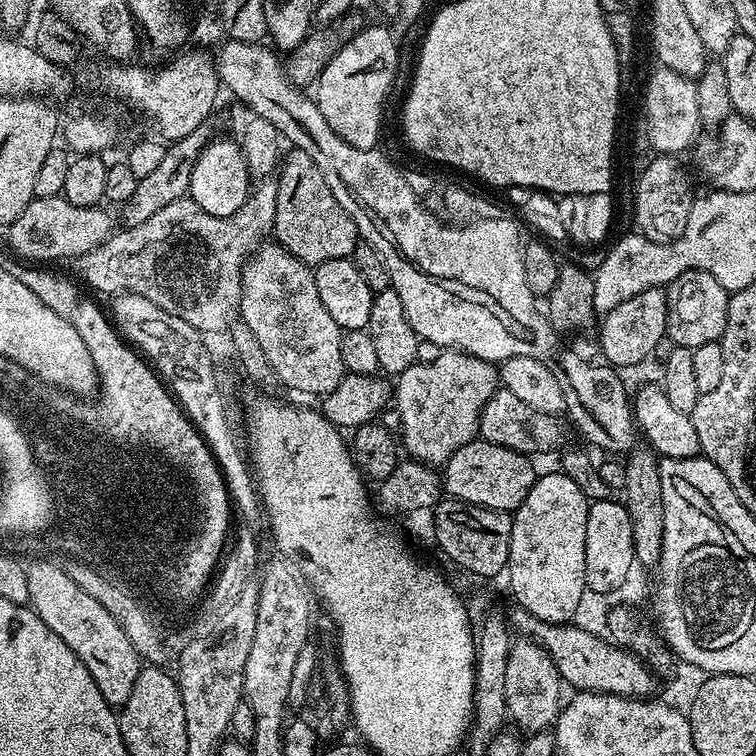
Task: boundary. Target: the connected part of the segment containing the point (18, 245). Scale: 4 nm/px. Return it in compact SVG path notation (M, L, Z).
M62 194L50 198L33 198L28 208L12 224L7 225L8 244L13 253L24 262L48 262L44 260L60 260L63 256L76 256L82 258L85 253L94 251L102 242L113 235L112 216L107 212L107 207L79 208L74 206Z

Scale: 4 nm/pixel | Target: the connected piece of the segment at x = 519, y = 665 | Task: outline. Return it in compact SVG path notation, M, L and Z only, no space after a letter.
M520 638L511 645L506 658L505 706L507 715L516 719L519 731L524 734L543 732L555 725L560 714L562 681L551 654L531 638Z

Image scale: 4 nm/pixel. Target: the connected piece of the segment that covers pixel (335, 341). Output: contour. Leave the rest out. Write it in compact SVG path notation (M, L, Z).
M264 242L255 249L254 255L245 263L244 273L242 274L242 302L240 303L240 319L254 330L255 337L258 338L259 345L262 346L263 353L269 359L269 364L273 368L277 381L288 388L293 388L296 392L305 392L308 396L317 396L323 398L329 396L336 389L338 384L342 382L346 375L346 369L342 360L342 350L340 349L340 337L342 329L338 326L338 322L334 322L334 318L330 318L330 313L326 311L326 306L322 306L322 298L318 298L318 286L316 285L315 271L309 265L303 264L298 258L294 258L294 254L290 254L281 244L275 242Z

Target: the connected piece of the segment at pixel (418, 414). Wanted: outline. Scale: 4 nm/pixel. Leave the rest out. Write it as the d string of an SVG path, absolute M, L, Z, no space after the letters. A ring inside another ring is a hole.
M455 348L443 349L434 362L426 364L417 362L399 373L398 384L394 386L394 404L400 416L400 430L404 434L402 446L408 450L407 455L411 459L431 466L442 466L458 449L477 437L481 412L500 386L495 368L497 367L491 361Z

